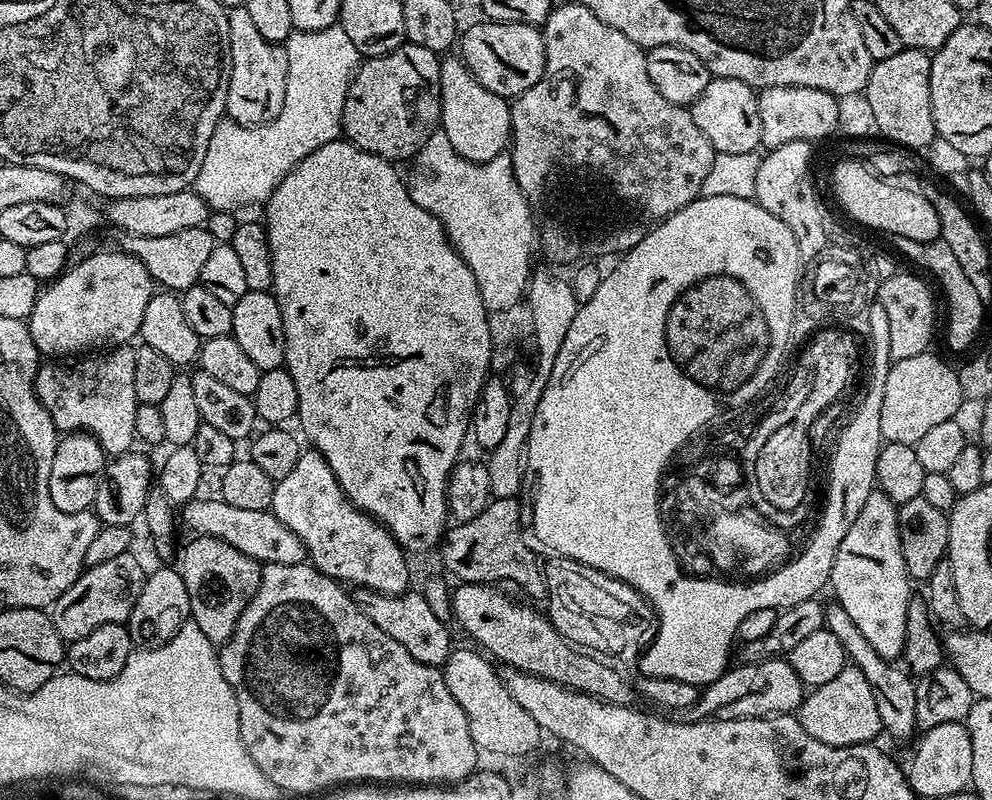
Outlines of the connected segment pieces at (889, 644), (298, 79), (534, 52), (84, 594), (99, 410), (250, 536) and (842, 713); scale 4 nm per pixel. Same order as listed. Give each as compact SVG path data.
M873 490L870 498L862 506L858 518L854 518L854 526L846 530L846 538L842 538L842 546L838 546L838 554L834 558L832 567L832 579L830 592L834 595L835 603L840 605L854 626L858 626L866 642L882 654L882 658L896 662L904 655L904 643L906 642L906 606L914 595L913 581L906 570L906 558L902 558L902 542L898 534L898 505L886 494L879 490Z
M339 23L330 25L326 30L310 30L309 32L292 31L283 45L288 59L286 74L286 102L282 102L282 110L278 110L278 118L265 124L255 124L248 128L245 124L236 124L233 120L222 118L214 126L214 134L210 134L210 146L206 146L206 158L202 158L202 167L191 191L197 192L214 212L235 213L236 208L244 208L247 204L260 204L272 197L272 192L318 146L333 143L341 135L342 106L346 106L346 94L352 76L362 63L362 57L354 42L340 28Z
M518 22L505 24L472 24L461 31L458 36L458 55L464 65L486 86L486 90L494 90L494 94L505 98L521 96L538 78L542 78L546 66L546 46L544 33L540 28L526 26Z
M129 550L118 554L118 558L109 558L93 568L85 567L80 577L52 603L50 615L54 622L54 630L65 642L78 638L86 638L94 630L107 624L124 624L130 618L130 610L134 610L134 602L138 602L138 594L142 594L142 586L146 568L140 565L135 551Z
M112 346L99 354L84 354L67 362L41 363L36 372L36 396L61 433L90 432L109 457L119 456L133 447L136 435L135 357L135 347Z
M196 498L191 503L183 505L182 524L183 527L185 524L189 528L192 536L209 536L222 542L230 542L234 550L259 560L261 565L302 564L306 560L304 543L298 538L298 534L282 526L282 522L278 522L278 518L270 510L241 510L219 498Z
M846 666L832 681L811 689L799 706L798 719L810 738L818 738L818 742L826 742L826 746L835 748L875 741L875 736L882 732L874 690L870 682L866 682L866 674L855 666Z

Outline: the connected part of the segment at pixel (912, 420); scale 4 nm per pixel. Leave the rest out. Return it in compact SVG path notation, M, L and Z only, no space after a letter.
M931 351L914 354L914 358L902 358L889 367L886 374L886 390L882 390L881 437L889 444L916 445L934 426L953 419L960 404L965 403L959 374L940 356Z

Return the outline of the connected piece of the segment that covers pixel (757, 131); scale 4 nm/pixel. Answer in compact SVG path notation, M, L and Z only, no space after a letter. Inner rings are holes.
M721 76L709 79L706 90L690 105L694 126L710 138L717 152L746 154L761 147L762 118L758 118L757 93L746 82Z

